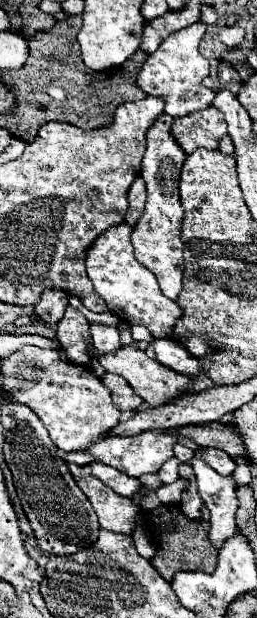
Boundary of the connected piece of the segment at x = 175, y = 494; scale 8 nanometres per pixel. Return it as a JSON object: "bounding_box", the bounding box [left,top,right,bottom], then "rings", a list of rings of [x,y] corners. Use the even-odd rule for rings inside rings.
{"bounding_box":[157,480,187,506],"rings":[[[177,480],[177,482],[169,484],[169,486],[161,486],[161,488],[157,490],[157,496],[159,496],[159,500],[161,500],[163,504],[167,504],[167,506],[177,504],[177,502],[181,500],[179,494],[183,492],[183,486],[187,486],[187,482],[183,482],[183,480]]]}

